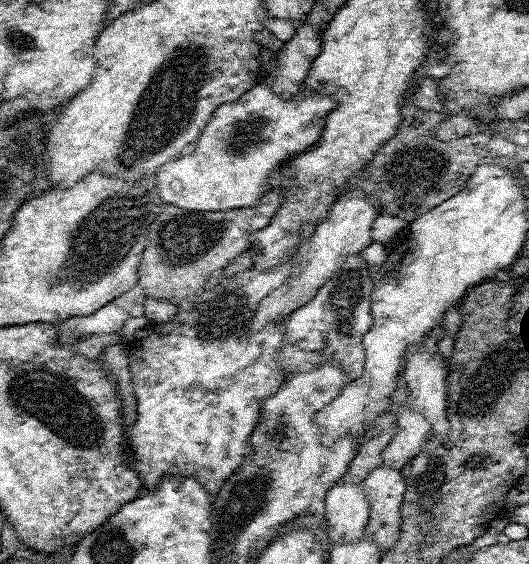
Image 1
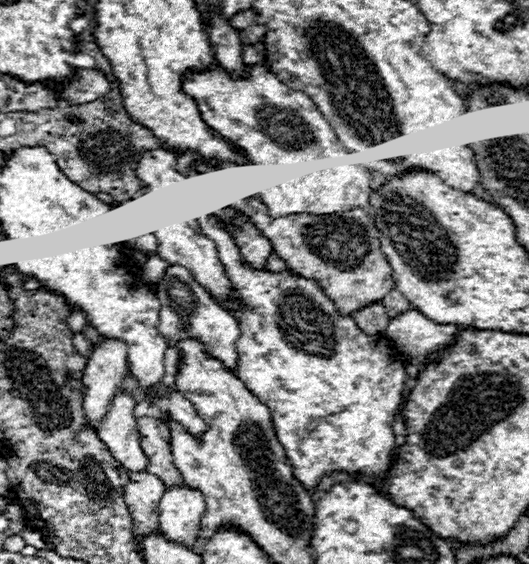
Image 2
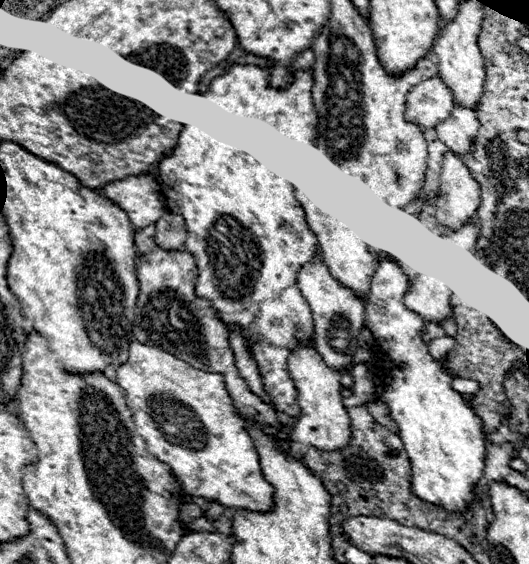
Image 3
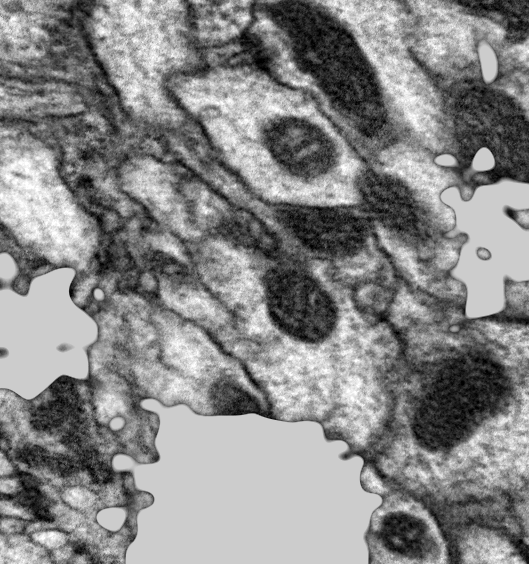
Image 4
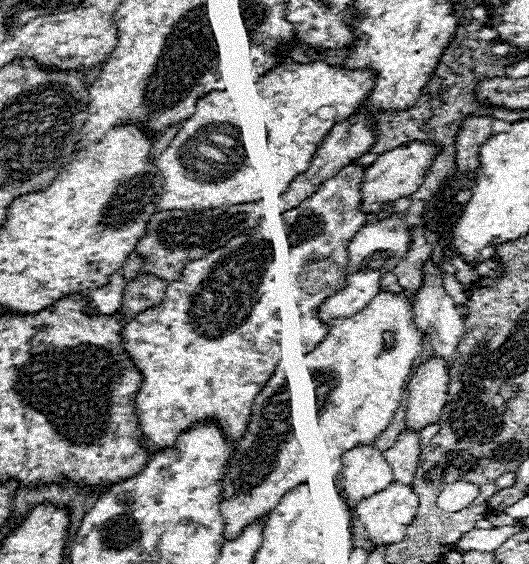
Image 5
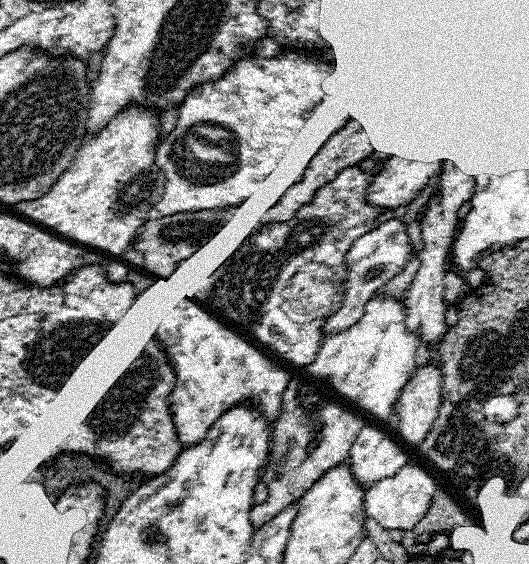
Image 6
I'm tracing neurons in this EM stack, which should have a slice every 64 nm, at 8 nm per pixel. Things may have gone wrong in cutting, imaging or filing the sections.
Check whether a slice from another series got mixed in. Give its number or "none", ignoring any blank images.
none

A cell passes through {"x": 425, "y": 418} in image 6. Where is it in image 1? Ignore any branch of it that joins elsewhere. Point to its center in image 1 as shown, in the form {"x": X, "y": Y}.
{"x": 412, "y": 433}

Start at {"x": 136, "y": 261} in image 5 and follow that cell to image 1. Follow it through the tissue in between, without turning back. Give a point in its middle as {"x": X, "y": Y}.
{"x": 133, "y": 302}

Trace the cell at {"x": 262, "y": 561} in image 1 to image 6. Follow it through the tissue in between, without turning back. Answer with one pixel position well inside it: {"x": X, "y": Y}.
{"x": 326, "y": 530}

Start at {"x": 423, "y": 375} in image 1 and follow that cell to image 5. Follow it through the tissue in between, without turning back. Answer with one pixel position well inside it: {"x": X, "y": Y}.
{"x": 433, "y": 312}

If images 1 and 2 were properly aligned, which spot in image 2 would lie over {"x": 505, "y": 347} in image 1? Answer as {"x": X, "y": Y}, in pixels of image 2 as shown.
{"x": 24, "y": 355}

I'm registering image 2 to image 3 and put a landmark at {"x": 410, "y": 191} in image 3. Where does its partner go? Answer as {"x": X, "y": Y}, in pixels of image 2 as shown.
{"x": 165, "y": 403}

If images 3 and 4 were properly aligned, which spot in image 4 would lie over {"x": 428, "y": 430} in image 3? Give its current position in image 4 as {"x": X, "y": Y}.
{"x": 57, "y": 217}

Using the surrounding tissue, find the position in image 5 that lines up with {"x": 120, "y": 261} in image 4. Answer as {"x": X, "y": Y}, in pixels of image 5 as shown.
{"x": 417, "y": 260}

